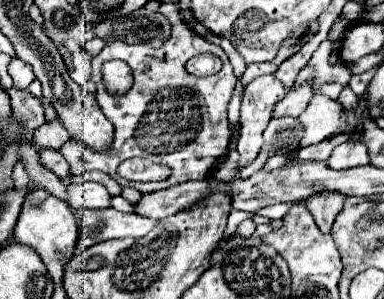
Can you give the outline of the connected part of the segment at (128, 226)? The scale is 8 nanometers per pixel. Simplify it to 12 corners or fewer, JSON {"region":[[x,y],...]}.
{"region":[[75,210],[79,246],[145,236],[157,222],[131,214]]}

